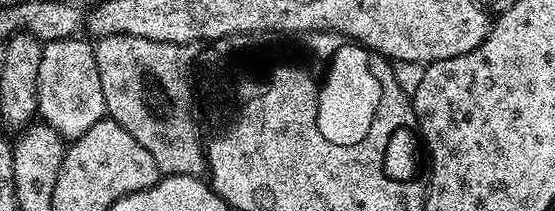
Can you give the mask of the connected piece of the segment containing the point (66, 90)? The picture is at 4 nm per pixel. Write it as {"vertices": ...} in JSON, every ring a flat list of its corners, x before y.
{"vertices":[[80,36,64,37,42,44,38,73,37,112,44,124,55,127,66,139,81,137,95,123,106,120,103,83,99,83,99,67,95,63,94,46]]}

